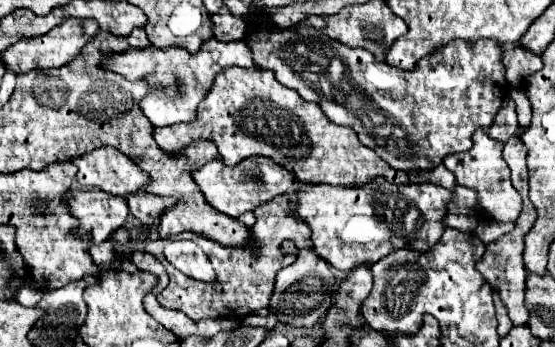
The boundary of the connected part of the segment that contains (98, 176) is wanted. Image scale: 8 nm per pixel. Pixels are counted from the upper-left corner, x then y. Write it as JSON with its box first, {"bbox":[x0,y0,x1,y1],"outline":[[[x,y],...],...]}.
{"bbox":[72,146,148,196],"outline":[[[100,146],[76,156],[72,158],[72,164],[78,166],[76,180],[82,186],[98,188],[118,196],[140,190],[148,182],[148,176],[112,146]]]}

